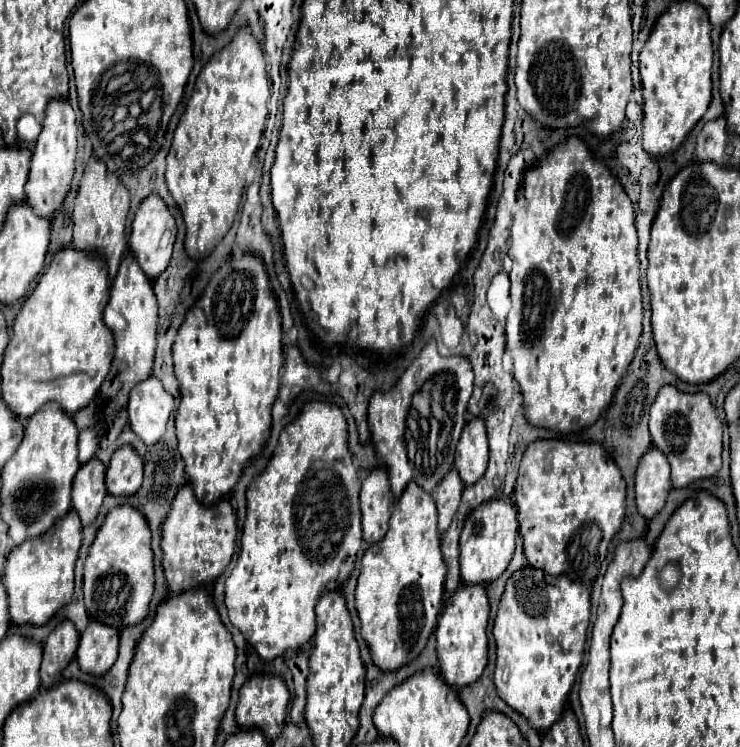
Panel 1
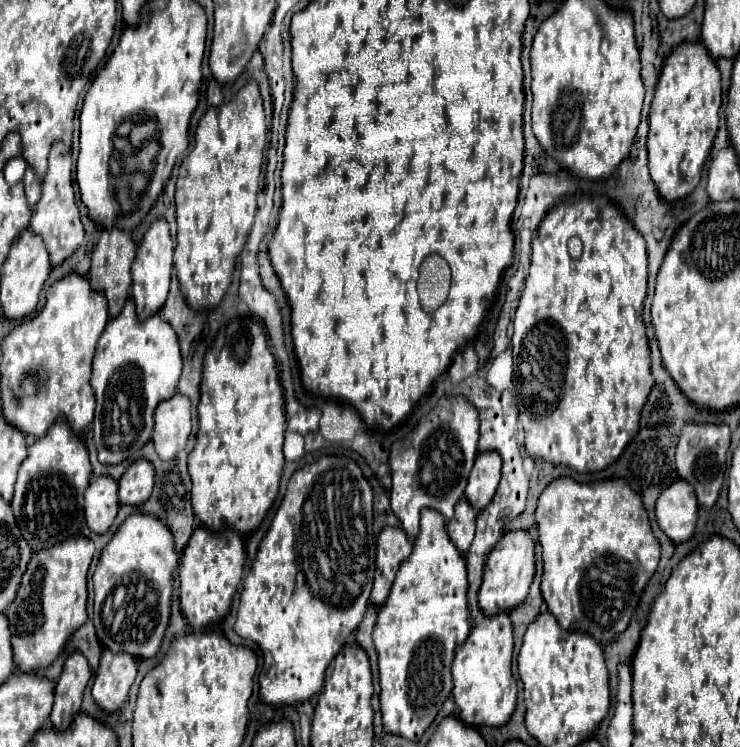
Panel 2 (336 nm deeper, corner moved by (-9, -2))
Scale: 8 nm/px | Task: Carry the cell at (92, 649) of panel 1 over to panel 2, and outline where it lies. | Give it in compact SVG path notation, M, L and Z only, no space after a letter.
M103 650L93 682L93 698L97 706L109 714L119 712L127 702L129 688L135 680L137 664L133 656Z

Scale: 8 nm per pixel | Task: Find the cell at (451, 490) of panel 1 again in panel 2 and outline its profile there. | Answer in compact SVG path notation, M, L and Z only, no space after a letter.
M461 498L457 502L453 520L447 522L449 538L457 546L457 550L463 552L463 554L469 550L469 546L473 542L473 536L475 536L475 518L477 518L475 508L471 508L471 504L465 498Z

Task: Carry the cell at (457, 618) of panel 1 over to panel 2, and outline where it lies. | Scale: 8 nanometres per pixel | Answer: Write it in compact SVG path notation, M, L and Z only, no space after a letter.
M507 614L485 616L471 634L469 640L457 648L453 660L453 698L459 708L459 720L471 728L499 728L503 726L517 706L517 682L511 672L513 660L513 628Z

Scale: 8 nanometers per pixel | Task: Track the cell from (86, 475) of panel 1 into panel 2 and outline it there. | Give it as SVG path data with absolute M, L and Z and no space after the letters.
M109 476L91 478L85 492L85 522L95 534L105 534L119 510L117 482Z

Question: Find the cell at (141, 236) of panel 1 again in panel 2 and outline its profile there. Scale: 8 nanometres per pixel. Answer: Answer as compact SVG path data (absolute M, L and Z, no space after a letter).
M163 218L155 220L149 230L145 232L139 248L137 248L137 256L133 262L133 302L137 308L137 318L139 320L147 320L149 316L157 314L165 300L167 300L167 292L169 292L169 282L171 282L171 270L173 270L173 240L169 234L169 226Z

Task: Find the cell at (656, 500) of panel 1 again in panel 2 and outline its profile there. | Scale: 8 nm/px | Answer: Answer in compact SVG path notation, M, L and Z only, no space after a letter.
M677 480L657 500L657 524L673 544L687 542L697 524L697 496L691 484Z

